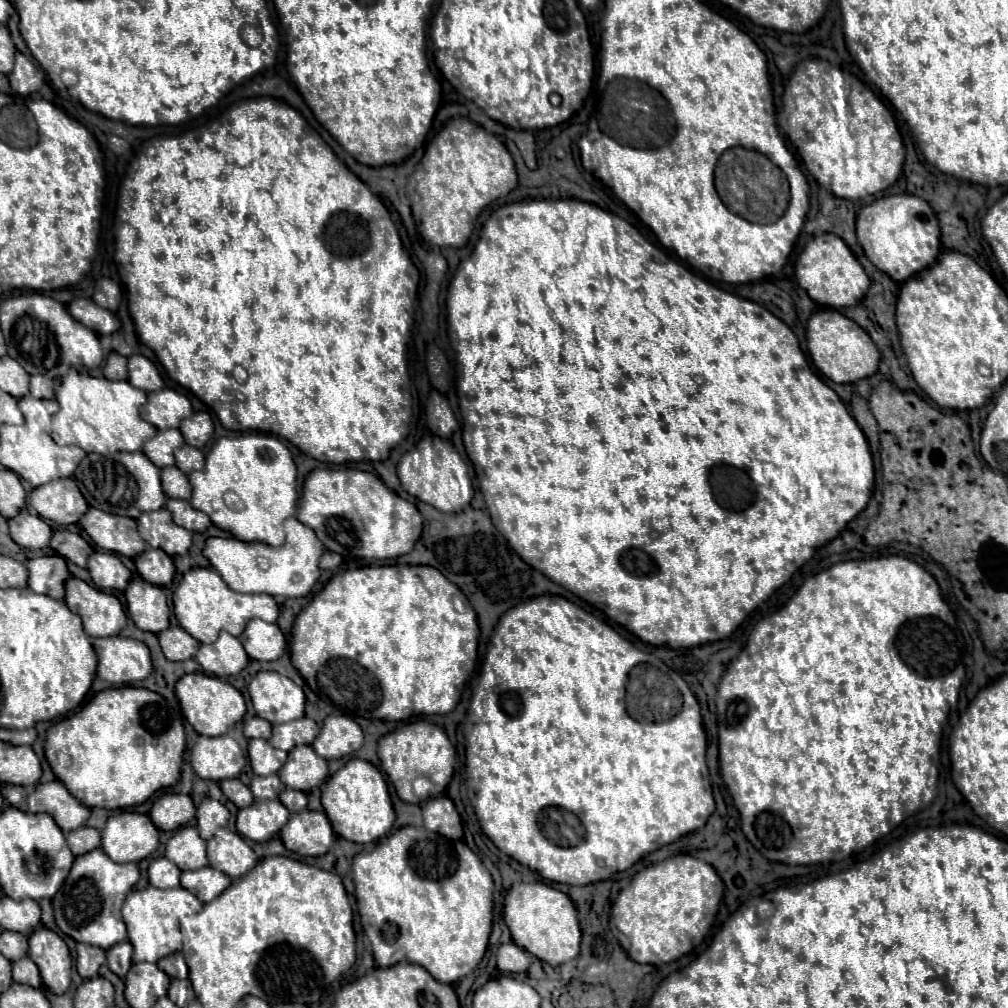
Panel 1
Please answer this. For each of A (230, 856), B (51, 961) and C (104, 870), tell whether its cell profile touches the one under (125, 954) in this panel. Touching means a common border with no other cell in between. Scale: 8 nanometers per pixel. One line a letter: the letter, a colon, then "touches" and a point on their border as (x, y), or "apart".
A: apart
B: apart
C: touches (115, 945)

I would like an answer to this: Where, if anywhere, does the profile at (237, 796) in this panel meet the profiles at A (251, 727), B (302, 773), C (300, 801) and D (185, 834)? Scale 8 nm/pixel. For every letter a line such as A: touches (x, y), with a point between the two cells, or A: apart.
A: apart
B: apart
C: apart
D: apart

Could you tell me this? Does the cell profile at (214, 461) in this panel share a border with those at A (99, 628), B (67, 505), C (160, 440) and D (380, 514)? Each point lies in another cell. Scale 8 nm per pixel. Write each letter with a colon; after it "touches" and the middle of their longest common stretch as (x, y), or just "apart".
A: apart
B: apart
C: apart
D: touches (298, 502)

